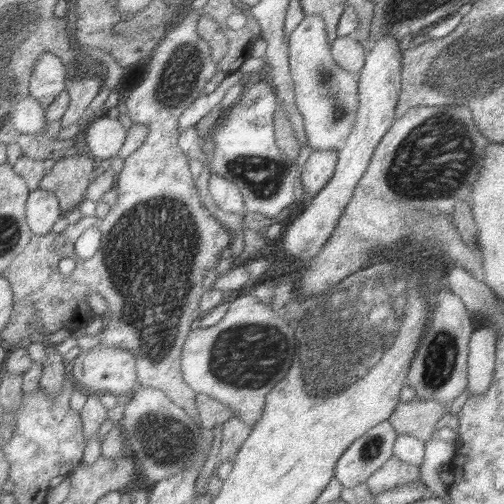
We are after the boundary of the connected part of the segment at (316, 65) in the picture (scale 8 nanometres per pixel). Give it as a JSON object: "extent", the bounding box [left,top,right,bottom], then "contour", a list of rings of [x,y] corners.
{"extent":[289,16,359,150],"contour":[[[305,16],[303,22],[289,36],[289,64],[295,86],[295,104],[305,122],[305,134],[311,148],[341,150],[353,130],[359,108],[359,78],[345,72],[331,58],[327,44],[327,30],[321,16]]]}

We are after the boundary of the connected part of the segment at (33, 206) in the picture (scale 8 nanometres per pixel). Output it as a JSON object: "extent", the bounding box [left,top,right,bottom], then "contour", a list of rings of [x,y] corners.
{"extent":[27,188,63,236],"contour":[[[37,188],[29,192],[27,198],[27,224],[33,232],[33,236],[45,236],[51,232],[51,226],[57,218],[63,216],[63,210],[59,208],[59,198],[55,192]]]}

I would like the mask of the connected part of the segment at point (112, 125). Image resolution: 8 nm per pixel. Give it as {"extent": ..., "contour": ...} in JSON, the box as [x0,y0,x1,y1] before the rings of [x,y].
{"extent":[87,116,127,160],"contour":[[[107,116],[93,120],[87,126],[87,156],[93,160],[109,160],[111,156],[117,156],[123,148],[123,142],[127,138],[127,132],[123,130],[119,120],[111,120]]]}

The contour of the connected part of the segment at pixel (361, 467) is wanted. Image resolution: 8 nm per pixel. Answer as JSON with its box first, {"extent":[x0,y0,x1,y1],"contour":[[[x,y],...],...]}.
{"extent":[335,420,399,488],"contour":[[[383,420],[369,428],[369,432],[359,436],[341,454],[335,464],[335,478],[345,488],[365,484],[367,478],[393,456],[393,444],[397,436],[399,434],[395,434],[389,420]]]}

